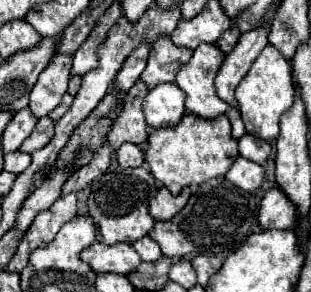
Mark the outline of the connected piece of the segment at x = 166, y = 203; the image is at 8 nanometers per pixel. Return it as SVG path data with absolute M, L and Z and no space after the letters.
M158 188L156 196L150 200L148 210L154 220L168 220L186 206L188 198L190 198L190 188L184 188L178 196L172 196L166 188Z

